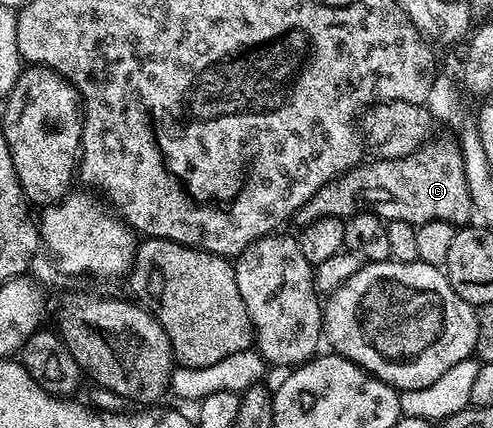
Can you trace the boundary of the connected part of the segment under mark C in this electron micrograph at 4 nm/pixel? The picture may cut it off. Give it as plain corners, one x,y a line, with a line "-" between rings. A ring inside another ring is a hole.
451,136
451,138
434,138
432,137
424,142
422,146
417,147
409,156
404,158
370,160
371,162
365,163
364,166
362,164
352,166
351,169
333,179
332,182
327,182
321,188
317,188
317,192
313,192
313,196
309,196
309,200
305,200
303,207
295,212
294,225
297,224
296,227
302,228
310,222
316,222
318,218
346,219
356,213
357,210
357,203
353,197
355,188
363,188
363,186
367,188
367,184
375,186
375,188
379,188
379,186
387,188
387,190
393,192
391,194
393,198
399,198
403,202
403,204
385,204
385,206
381,206
379,202
373,203
370,209
384,220
405,220
406,222
412,222
414,226
420,226
429,220
445,220
449,225
456,228
468,225
471,222
472,208
460,141
455,136

